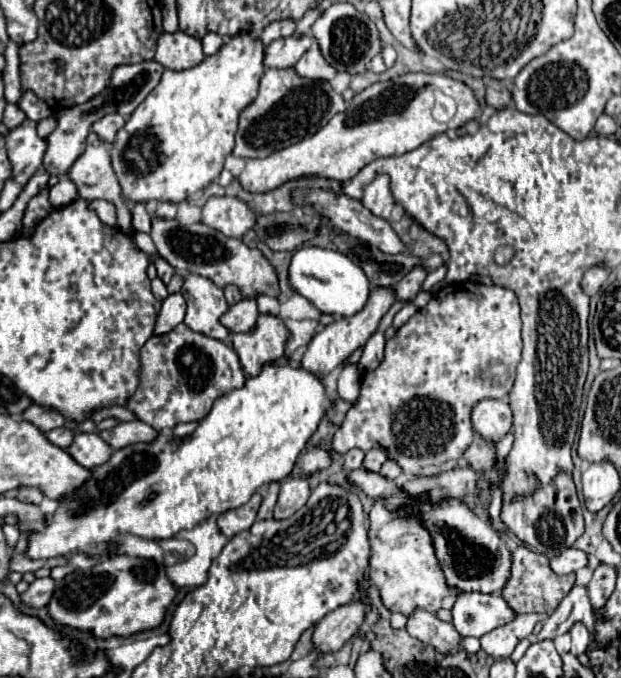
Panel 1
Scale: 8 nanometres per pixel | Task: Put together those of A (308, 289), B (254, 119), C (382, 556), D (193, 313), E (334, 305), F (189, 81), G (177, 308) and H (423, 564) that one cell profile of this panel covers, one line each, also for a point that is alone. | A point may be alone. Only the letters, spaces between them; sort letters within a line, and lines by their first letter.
A E
B
C H
D
F
G

